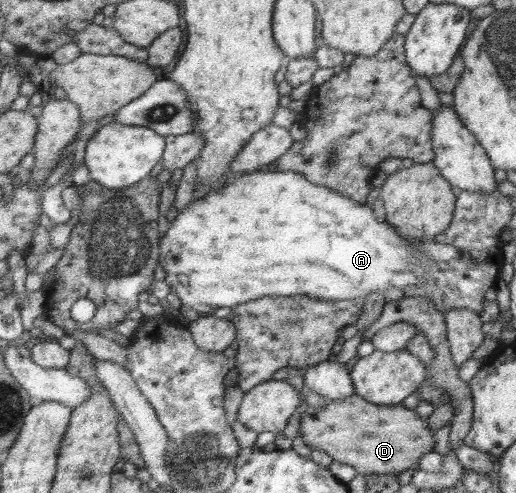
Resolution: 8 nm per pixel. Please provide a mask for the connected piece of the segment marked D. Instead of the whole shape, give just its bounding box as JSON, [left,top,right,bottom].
[299,393,435,475]

